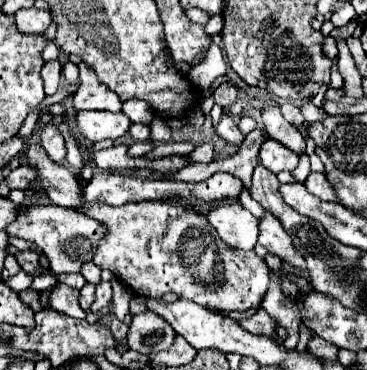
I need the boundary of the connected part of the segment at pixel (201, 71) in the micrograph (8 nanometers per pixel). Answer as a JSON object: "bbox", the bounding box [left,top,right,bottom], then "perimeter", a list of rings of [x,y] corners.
{"bbox":[188,41,226,91],"perimeter":[[[214,41],[214,43],[210,45],[210,49],[208,49],[206,59],[204,59],[200,65],[196,65],[196,67],[190,69],[188,79],[190,79],[198,89],[206,91],[214,82],[214,79],[224,76],[225,74],[226,61],[224,61],[223,51],[220,45]]]}

